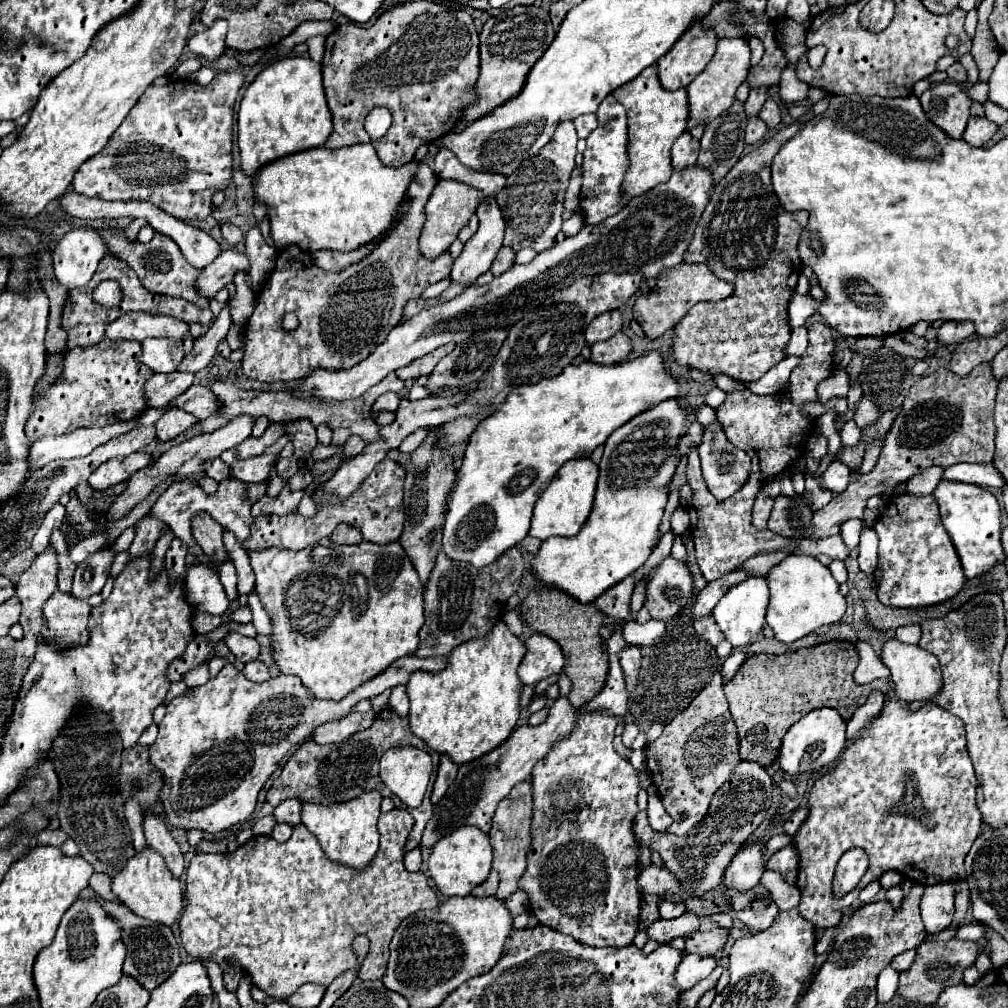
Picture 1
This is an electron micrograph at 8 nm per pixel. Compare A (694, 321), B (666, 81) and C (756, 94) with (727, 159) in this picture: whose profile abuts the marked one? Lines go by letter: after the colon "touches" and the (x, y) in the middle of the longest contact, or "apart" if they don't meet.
A: touches (728, 171)
B: apart
C: touches (744, 111)

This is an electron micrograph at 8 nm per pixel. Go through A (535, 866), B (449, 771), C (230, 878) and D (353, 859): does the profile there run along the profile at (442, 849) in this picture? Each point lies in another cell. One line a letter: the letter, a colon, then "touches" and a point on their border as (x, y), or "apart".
A: apart
B: apart
C: touches (429, 879)
D: apart

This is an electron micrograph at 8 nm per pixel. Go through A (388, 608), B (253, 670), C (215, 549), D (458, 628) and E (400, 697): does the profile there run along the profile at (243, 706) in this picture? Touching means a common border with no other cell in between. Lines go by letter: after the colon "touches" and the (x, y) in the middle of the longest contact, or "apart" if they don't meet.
A: touches (351, 691)
B: touches (253, 681)
C: apart
D: touches (430, 657)
E: touches (397, 685)

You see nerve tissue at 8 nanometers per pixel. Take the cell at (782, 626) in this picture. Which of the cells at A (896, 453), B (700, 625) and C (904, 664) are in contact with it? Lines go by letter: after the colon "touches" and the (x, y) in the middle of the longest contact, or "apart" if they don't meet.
A: touches (778, 563)
B: apart
C: apart

